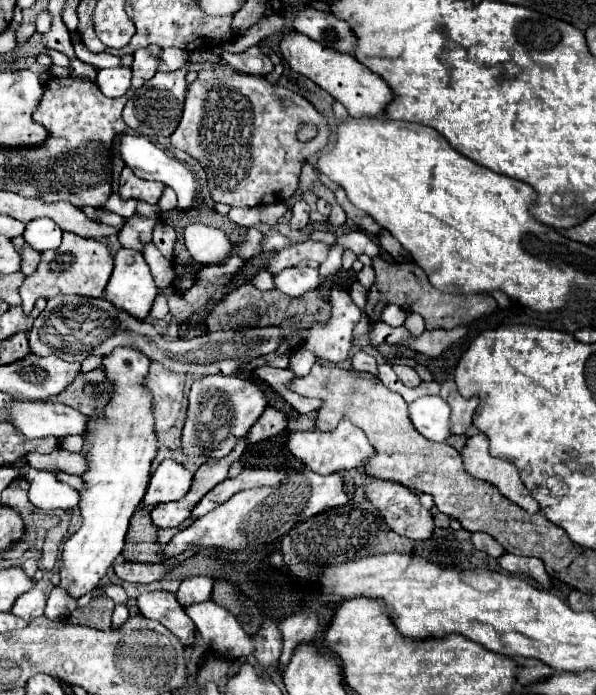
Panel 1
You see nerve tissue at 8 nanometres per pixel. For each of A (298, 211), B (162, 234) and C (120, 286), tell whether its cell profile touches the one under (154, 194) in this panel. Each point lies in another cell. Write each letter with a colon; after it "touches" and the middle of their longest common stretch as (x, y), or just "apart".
A: apart
B: apart
C: apart

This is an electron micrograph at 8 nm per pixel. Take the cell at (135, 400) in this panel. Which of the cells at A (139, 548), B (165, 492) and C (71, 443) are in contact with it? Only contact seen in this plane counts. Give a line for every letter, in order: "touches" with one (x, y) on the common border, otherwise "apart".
A: touches (127, 531)
B: touches (147, 488)
C: touches (84, 444)

